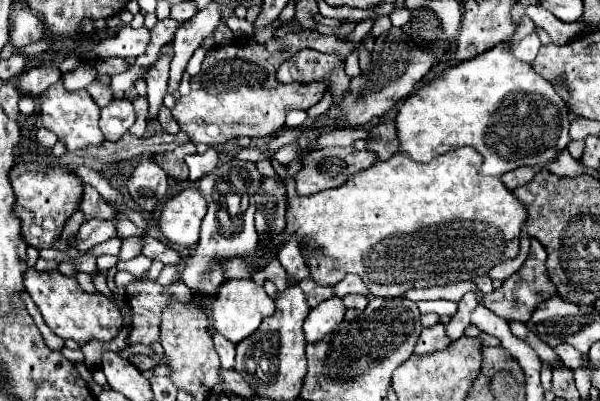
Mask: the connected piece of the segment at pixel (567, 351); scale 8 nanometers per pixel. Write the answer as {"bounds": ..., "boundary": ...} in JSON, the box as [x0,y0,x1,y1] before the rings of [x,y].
{"bounds":[555,344,583,370],"boundary":[[[559,344],[559,346],[555,348],[555,352],[557,352],[557,356],[565,362],[567,368],[575,370],[575,368],[581,368],[581,366],[583,366],[583,354],[581,354],[577,348],[573,348],[571,344]]]}

